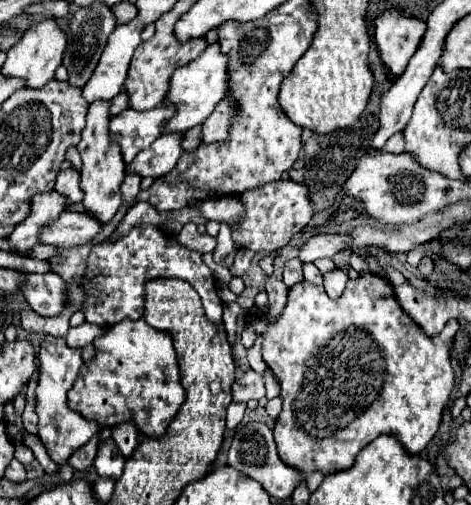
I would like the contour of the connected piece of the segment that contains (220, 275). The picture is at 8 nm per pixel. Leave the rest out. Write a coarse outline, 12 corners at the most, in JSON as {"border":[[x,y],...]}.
{"border":[[213,254],[202,255],[213,276],[224,284],[232,279],[229,268],[213,260]]}

